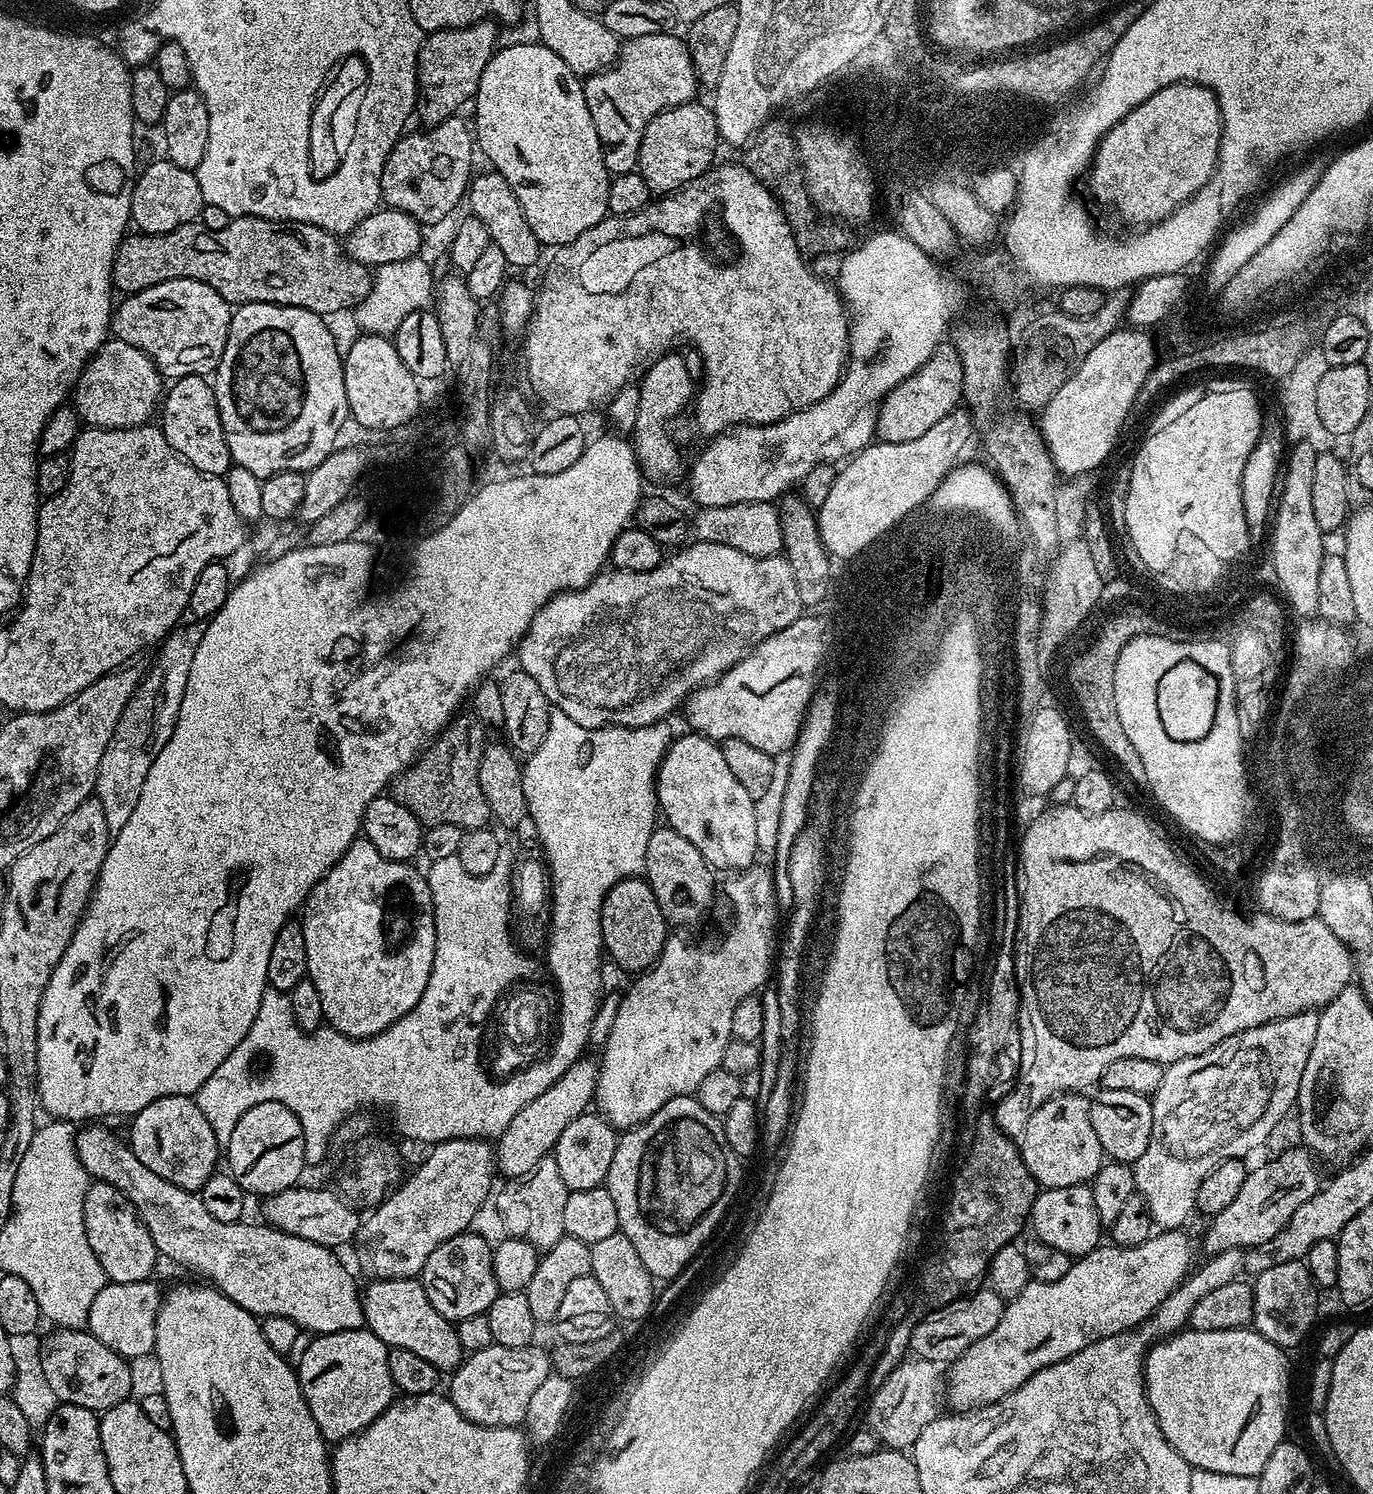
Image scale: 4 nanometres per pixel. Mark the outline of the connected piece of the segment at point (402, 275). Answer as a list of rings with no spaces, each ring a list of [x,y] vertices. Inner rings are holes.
[[[420,259],[399,260],[379,265],[375,269],[370,294],[366,294],[366,298],[354,310],[361,333],[370,336],[395,337],[398,326],[402,326],[402,318],[406,318],[406,314],[414,314],[427,309],[433,303],[434,296],[431,291],[424,292],[421,296],[411,296],[408,293],[414,291],[415,288],[430,287],[431,289],[433,287],[432,268],[426,261]]]

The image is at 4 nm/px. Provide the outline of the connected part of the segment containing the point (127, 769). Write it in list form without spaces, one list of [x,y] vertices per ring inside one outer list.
[[[192,620],[176,625],[161,641],[159,654],[150,672],[146,672],[141,679],[141,683],[130,702],[122,712],[122,718],[118,720],[115,727],[114,737],[107,744],[106,753],[102,756],[99,766],[99,777],[96,779],[95,799],[102,804],[107,828],[111,835],[115,835],[118,830],[126,826],[127,821],[138,804],[139,795],[142,794],[142,785],[146,782],[146,775],[150,772],[154,758],[159,754],[170,740],[174,726],[177,724],[178,710],[181,709],[182,696],[185,693],[186,681],[190,674],[190,665],[194,662],[195,651],[198,650],[198,642],[202,642],[205,634],[206,622],[202,620]]]

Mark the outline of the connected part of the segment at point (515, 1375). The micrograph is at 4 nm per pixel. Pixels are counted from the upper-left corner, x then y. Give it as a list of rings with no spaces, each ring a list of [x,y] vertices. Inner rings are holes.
[[[493,1343],[486,1350],[471,1353],[467,1358],[461,1359],[460,1367],[451,1373],[452,1381],[446,1389],[448,1399],[472,1424],[481,1424],[484,1428],[514,1428],[523,1425],[527,1418],[527,1406],[535,1391],[553,1373],[551,1355],[536,1347],[535,1343],[527,1344],[525,1348],[498,1346]]]

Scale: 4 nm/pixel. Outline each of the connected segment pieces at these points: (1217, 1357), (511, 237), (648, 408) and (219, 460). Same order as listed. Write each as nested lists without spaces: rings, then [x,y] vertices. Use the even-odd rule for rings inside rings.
[[[1252,1326],[1226,1330],[1198,1330],[1189,1327],[1157,1340],[1144,1358],[1144,1389],[1166,1442],[1170,1442],[1170,1446],[1174,1446],[1174,1450],[1178,1450],[1178,1454],[1182,1454],[1182,1458],[1186,1458],[1186,1462],[1191,1464],[1193,1469],[1210,1470],[1214,1474],[1259,1477],[1262,1466],[1266,1466],[1266,1458],[1274,1454],[1274,1446],[1278,1446],[1285,1439],[1284,1427],[1288,1424],[1288,1360],[1284,1356],[1287,1356],[1285,1349],[1270,1342]]]
[[[487,170],[481,174],[473,175],[472,182],[466,193],[466,208],[471,215],[478,218],[478,222],[486,225],[486,234],[490,234],[492,244],[502,250],[506,262],[513,269],[532,268],[540,260],[542,245],[540,240],[530,230],[530,222],[526,222],[526,214],[514,198],[514,190],[510,190],[510,182],[502,178],[502,174],[495,170]]]
[[[669,354],[658,358],[658,362],[654,362],[654,366],[650,366],[650,370],[645,372],[639,381],[641,405],[638,406],[636,426],[630,432],[630,443],[632,447],[636,449],[636,454],[643,471],[647,473],[647,475],[649,472],[652,476],[661,476],[664,480],[668,480],[671,476],[676,476],[680,472],[680,452],[676,449],[676,440],[672,437],[672,432],[668,427],[671,426],[672,419],[674,419],[687,404],[689,407],[690,401],[694,396],[694,377],[690,374],[685,357],[683,355],[676,355],[677,354]]]
[[[183,376],[181,380],[173,380],[162,396],[162,416],[163,412],[162,431],[166,442],[174,446],[176,453],[190,462],[190,466],[206,474],[227,477],[234,465],[230,446],[226,446],[222,418],[218,414],[215,387],[202,376]]]

